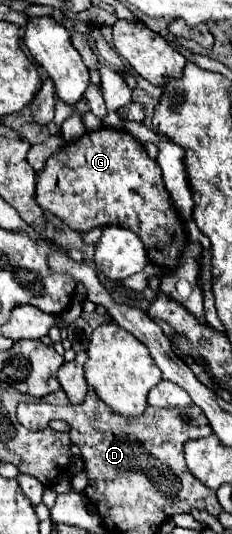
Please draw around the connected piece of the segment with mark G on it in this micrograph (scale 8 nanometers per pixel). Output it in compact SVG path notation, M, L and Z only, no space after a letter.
M101 126L59 148L39 172L35 196L43 210L49 210L77 232L111 224L135 232L145 246L149 262L165 272L173 272L179 266L181 254L189 244L185 224L163 184L157 160L149 158L143 144L125 130Z

